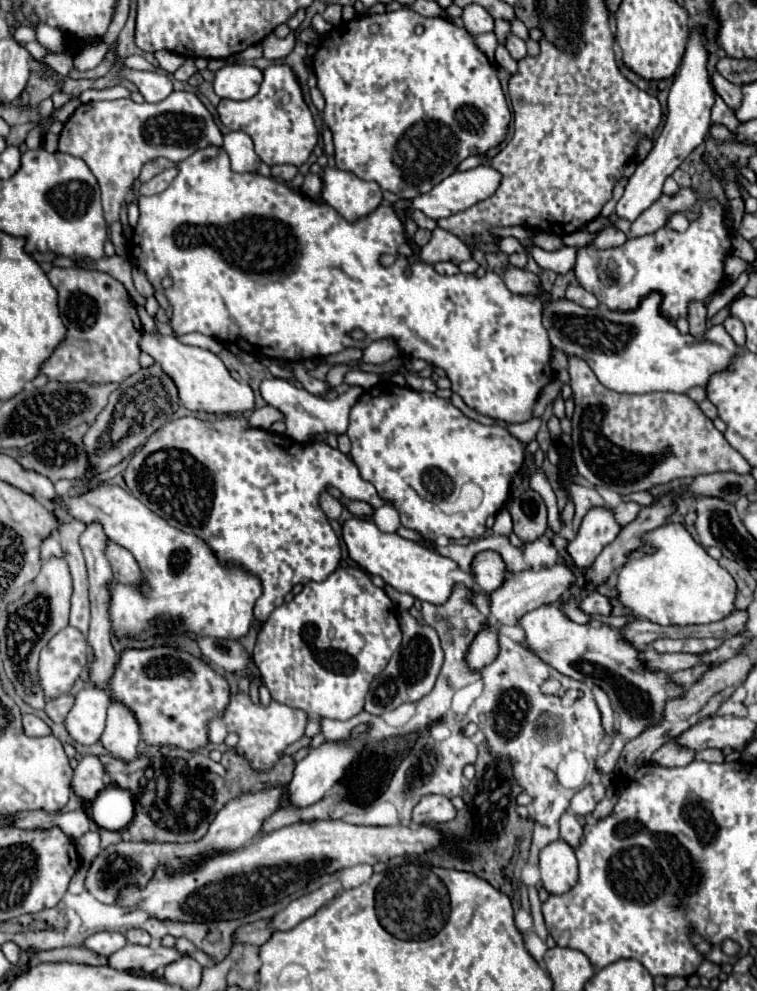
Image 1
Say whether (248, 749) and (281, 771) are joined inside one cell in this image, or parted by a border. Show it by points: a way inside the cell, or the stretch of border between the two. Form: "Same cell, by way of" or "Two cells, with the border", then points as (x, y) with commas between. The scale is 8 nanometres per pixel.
Two cells, with the border (234, 750), (256, 772), (271, 770), (272, 766), (281, 758)

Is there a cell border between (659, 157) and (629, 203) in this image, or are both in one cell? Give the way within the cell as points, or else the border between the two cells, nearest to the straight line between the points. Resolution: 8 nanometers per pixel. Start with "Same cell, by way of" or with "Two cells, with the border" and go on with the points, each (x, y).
Same cell, by way of (645, 181)

